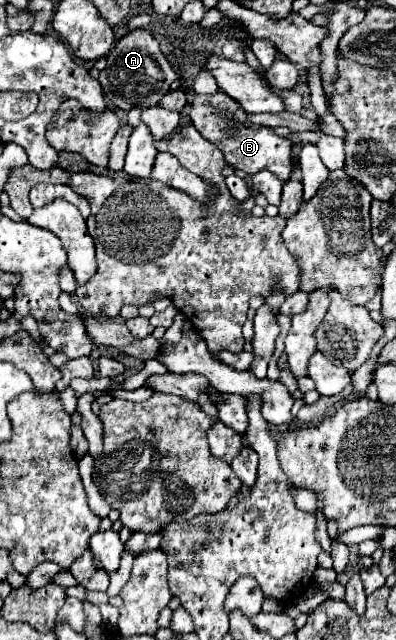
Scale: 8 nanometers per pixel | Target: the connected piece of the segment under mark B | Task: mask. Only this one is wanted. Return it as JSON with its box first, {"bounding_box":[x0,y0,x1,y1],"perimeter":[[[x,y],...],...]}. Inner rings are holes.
{"bounding_box":[191,92,293,182],"perimeter":[[[217,92],[215,96],[195,94],[191,102],[191,120],[197,132],[209,142],[213,142],[225,156],[225,162],[245,174],[257,174],[261,170],[269,170],[279,180],[287,182],[293,170],[291,164],[291,142],[273,132],[273,128],[253,126],[247,122],[245,110],[241,110],[239,102],[233,102],[227,94]]]}

